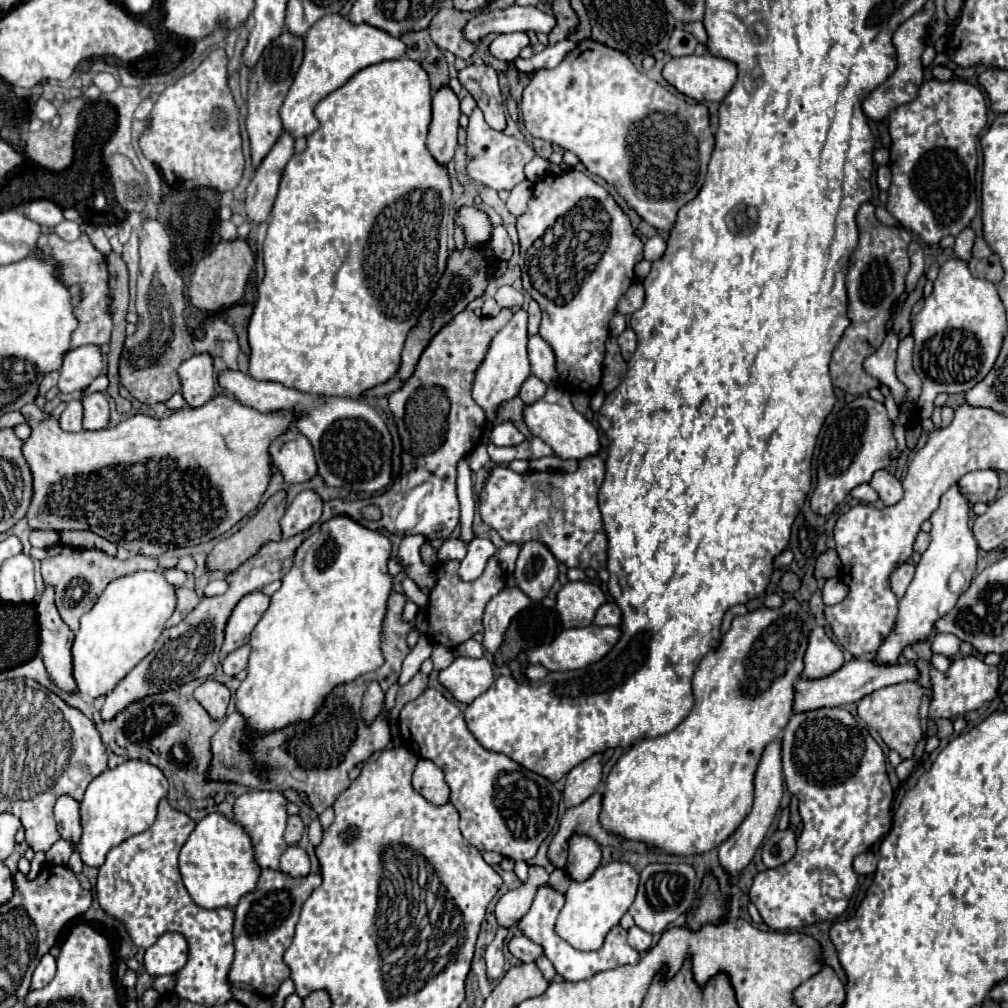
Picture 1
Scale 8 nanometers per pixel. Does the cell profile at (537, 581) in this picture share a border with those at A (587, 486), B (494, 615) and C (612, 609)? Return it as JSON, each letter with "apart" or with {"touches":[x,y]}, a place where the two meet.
{"A":{"touches":[545,546]},"B":{"touches":[525,594]},"C":"apart"}

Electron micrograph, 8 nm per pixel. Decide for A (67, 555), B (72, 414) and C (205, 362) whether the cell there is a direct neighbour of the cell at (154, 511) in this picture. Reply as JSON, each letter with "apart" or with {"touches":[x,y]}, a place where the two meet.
{"A":{"touches":[141,554]},"B":{"touches":[66,430]},"C":{"touches":[203,405]}}

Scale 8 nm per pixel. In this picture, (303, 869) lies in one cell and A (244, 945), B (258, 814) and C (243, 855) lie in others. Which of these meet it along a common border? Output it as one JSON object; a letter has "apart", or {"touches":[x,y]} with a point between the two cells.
{"A":{"touches":[293,876]},"B":{"touches":[280,856]},"C":"apart"}

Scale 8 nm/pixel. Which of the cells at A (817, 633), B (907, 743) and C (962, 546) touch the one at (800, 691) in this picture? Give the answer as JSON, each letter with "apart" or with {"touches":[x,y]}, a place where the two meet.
{"A":{"touches":[823,676]},"B":{"touches":[884,686]},"C":{"touches":[882,664]}}

